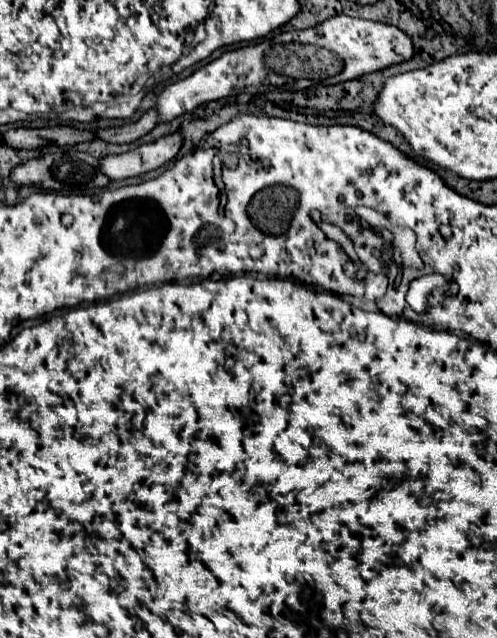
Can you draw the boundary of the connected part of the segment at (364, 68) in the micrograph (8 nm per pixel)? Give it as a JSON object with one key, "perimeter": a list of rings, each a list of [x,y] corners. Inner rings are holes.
{"perimeter":[[[337,16],[337,18],[329,18],[329,22],[321,22],[321,26],[315,28],[307,28],[307,30],[291,30],[291,32],[283,32],[281,34],[281,42],[301,42],[301,44],[315,44],[319,48],[327,48],[331,52],[335,52],[337,56],[341,56],[345,60],[345,68],[339,76],[329,78],[329,84],[339,84],[339,82],[347,82],[359,76],[365,76],[369,72],[377,72],[383,70],[387,66],[399,64],[409,60],[415,52],[413,52],[413,42],[411,38],[403,32],[397,30],[397,26],[389,26],[389,24],[379,24],[373,20],[359,20],[359,18],[349,18],[349,16]]]}

